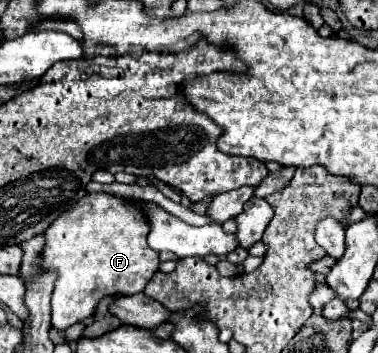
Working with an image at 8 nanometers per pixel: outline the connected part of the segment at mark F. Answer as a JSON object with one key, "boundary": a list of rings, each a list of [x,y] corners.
{"boundary":[[[94,192],[80,198],[66,214],[58,216],[56,222],[46,230],[46,248],[42,254],[42,268],[56,270],[58,280],[52,294],[52,326],[56,330],[66,330],[68,326],[90,318],[96,310],[96,304],[104,296],[112,294],[136,294],[142,292],[148,280],[158,272],[158,252],[146,246],[146,216],[138,206],[126,204],[126,198],[114,196],[108,192]]]}

